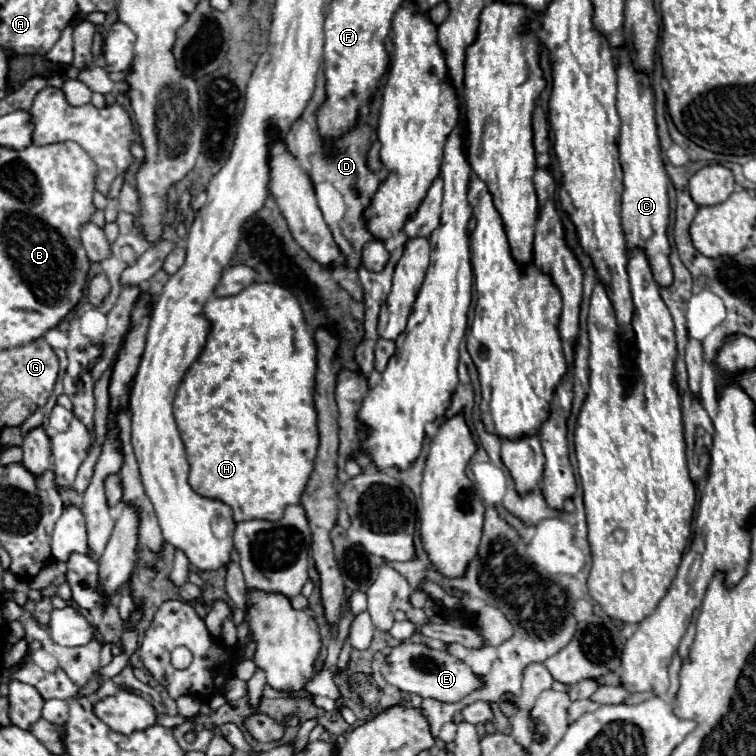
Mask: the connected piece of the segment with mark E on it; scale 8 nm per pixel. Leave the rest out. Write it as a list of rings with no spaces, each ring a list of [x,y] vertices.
[[[403,642],[395,646],[393,652],[385,658],[381,674],[387,680],[387,684],[397,686],[403,692],[415,692],[421,698],[433,698],[445,704],[459,702],[461,698],[469,696],[473,690],[479,690],[483,686],[483,680],[463,660],[451,656],[445,650],[433,650],[425,644],[413,642]]]

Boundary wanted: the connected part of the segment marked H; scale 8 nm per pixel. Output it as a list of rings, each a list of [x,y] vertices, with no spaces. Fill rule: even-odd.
[[[255,282],[249,288],[245,288],[243,292],[239,292],[237,296],[211,298],[205,304],[203,314],[213,322],[211,334],[207,338],[207,344],[205,344],[199,360],[193,362],[193,366],[183,376],[183,382],[181,382],[181,386],[175,394],[175,402],[173,402],[177,428],[185,442],[189,466],[191,466],[189,484],[197,494],[201,494],[205,498],[221,500],[223,504],[231,506],[233,518],[237,522],[251,520],[251,518],[261,518],[261,520],[269,520],[269,522],[281,520],[285,506],[299,502],[303,488],[307,486],[307,476],[311,476],[311,464],[315,462],[315,448],[319,448],[319,432],[315,428],[315,404],[313,404],[315,372],[317,372],[317,360],[315,360],[317,348],[315,348],[313,334],[309,332],[309,328],[303,320],[303,312],[301,312],[299,302],[295,300],[295,296],[287,288],[283,288],[279,284],[269,284],[269,282]]]

